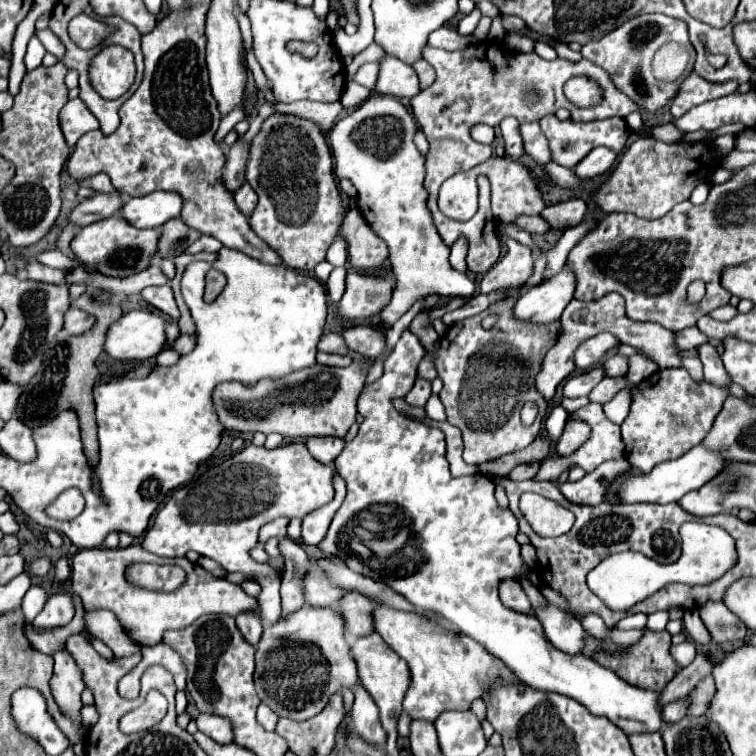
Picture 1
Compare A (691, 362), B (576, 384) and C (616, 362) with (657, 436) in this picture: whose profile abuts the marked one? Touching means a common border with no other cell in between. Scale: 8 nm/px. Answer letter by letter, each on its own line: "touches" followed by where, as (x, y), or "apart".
A: touches (690, 375)
B: touches (595, 385)
C: touches (615, 376)

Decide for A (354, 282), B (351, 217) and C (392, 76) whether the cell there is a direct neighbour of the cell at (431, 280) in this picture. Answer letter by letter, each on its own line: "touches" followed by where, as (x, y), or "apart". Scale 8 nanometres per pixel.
A: touches (390, 296)
B: touches (374, 232)
C: touches (386, 94)

